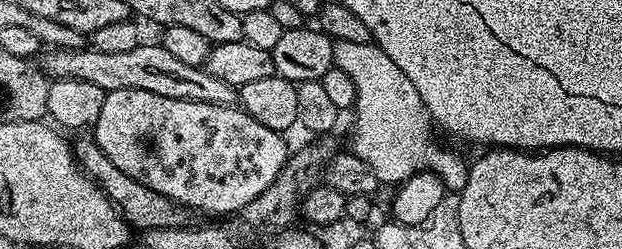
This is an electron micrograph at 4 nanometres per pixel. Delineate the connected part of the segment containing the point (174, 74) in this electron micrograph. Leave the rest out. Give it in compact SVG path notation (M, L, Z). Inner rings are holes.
M142 42L134 50L125 50L119 54L105 54L103 50L94 50L90 46L78 48L57 48L47 53L42 68L49 77L58 80L77 80L90 82L98 86L105 94L114 90L150 90L166 98L178 98L190 102L210 102L211 104L235 105L238 100L237 89L232 88L222 78L214 78L207 67L186 66L169 54L158 42Z

